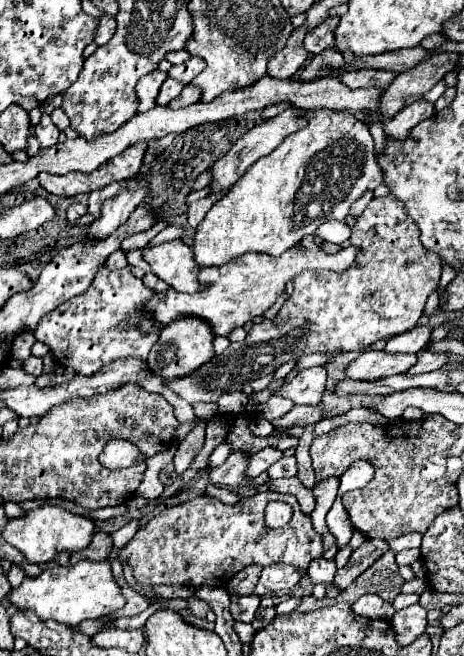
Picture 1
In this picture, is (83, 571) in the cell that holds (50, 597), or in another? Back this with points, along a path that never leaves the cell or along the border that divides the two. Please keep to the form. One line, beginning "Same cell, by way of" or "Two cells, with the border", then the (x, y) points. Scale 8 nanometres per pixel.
Same cell, by way of (56, 593)

